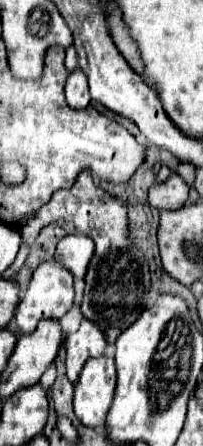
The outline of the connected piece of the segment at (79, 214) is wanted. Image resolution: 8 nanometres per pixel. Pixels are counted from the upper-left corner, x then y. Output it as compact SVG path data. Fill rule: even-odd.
M81 171L81 175L75 179L71 189L61 189L57 193L53 193L51 201L47 205L43 205L33 221L25 227L19 229L23 241L27 239L29 243L33 243L33 239L39 235L39 229L49 225L49 223L59 223L59 221L69 221L77 227L77 231L89 235L95 241L95 253L93 259L89 261L89 271L85 273L85 291L83 291L83 301L81 301L81 311L85 315L85 319L89 319L91 323L97 323L97 327L101 327L101 331L105 331L105 339L107 343L115 343L115 339L133 325L133 321L137 321L137 317L141 315L141 311L147 307L145 295L151 289L151 275L149 275L149 265L145 263L145 255L141 255L139 247L133 247L131 239L129 239L129 217L127 217L127 207L125 201L119 197L109 195L107 191L103 191L95 181L91 171Z

